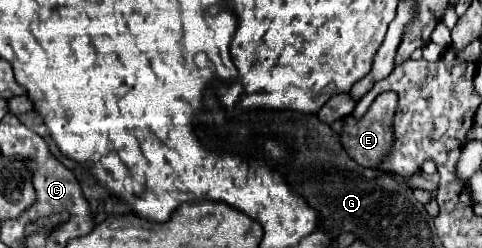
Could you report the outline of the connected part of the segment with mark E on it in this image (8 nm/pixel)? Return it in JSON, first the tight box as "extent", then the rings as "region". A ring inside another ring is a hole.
{"extent":[340,92,398,168],"region":[[[382,92],[380,96],[376,96],[376,100],[372,102],[372,106],[368,108],[368,112],[364,114],[362,120],[354,120],[352,116],[346,118],[344,128],[340,132],[342,144],[344,144],[346,152],[360,166],[378,168],[378,164],[386,158],[386,154],[390,154],[390,146],[394,144],[394,114],[396,114],[396,108],[398,108],[398,94],[396,92]]]}

